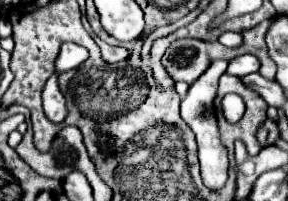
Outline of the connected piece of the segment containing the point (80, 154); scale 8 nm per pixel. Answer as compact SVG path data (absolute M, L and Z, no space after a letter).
M28 125L28 131L24 133L22 141L18 143L18 155L36 173L46 175L46 177L64 179L72 171L72 165L76 165L76 169L90 175L90 183L104 183L96 175L94 165L86 153L84 143L82 143L82 135L76 127L64 127L56 135L52 147L48 151L40 151L32 141L32 129Z

